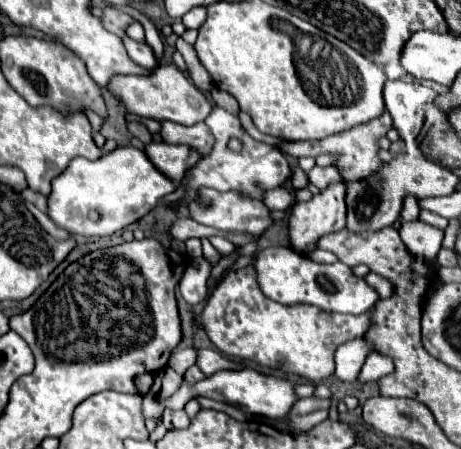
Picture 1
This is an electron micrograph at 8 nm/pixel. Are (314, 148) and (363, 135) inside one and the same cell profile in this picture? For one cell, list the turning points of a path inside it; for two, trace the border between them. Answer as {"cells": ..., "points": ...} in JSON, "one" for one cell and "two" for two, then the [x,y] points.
{"cells":"one","points":[[348,136]]}

